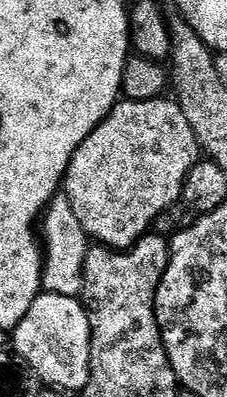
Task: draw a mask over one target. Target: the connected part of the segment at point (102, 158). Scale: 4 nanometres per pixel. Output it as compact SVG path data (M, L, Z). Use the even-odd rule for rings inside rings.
M123 98L92 130L89 138L77 146L61 188L69 198L69 206L73 206L73 214L77 214L92 241L104 248L126 250L152 231L151 223L162 212L164 215L174 204L180 203L185 178L200 158L201 149L193 134L193 126L189 126L189 118L185 118L174 99L133 102Z

